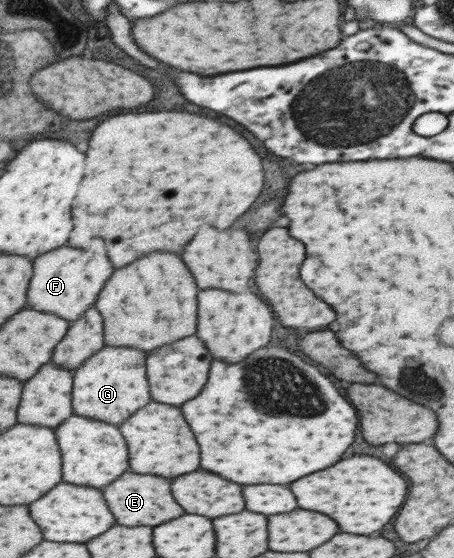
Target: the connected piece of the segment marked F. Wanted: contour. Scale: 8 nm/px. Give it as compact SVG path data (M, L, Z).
M100 238L96 240L96 248L90 246L88 250L56 248L56 252L48 252L48 256L40 256L40 260L34 260L34 276L28 288L30 308L64 316L64 320L69 323L75 322L96 302L112 272L114 268L110 266L104 240Z

